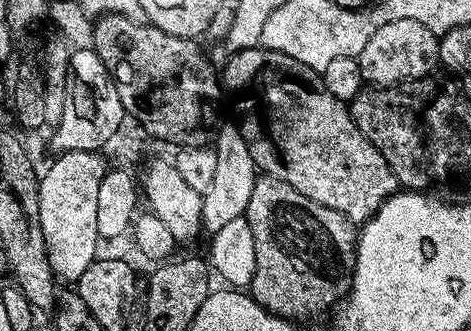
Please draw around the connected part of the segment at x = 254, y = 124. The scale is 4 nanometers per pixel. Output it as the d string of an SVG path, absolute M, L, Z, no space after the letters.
M262 47L243 49L239 53L231 53L228 58L227 66L221 69L221 85L226 92L228 89L229 92L239 96L239 109L243 112L243 121L241 120L243 138L253 155L256 166L264 174L280 177L282 181L289 183L289 187L301 191L301 195L305 195L305 199L313 199L313 203L321 203L321 207L329 207L333 211L345 215L353 223L368 221L397 192L400 183L393 175L389 163L385 163L385 155L381 155L381 151L377 151L377 147L373 147L373 143L369 143L369 139L365 139L365 135L361 135L357 123L353 123L350 108L333 95L329 95L329 91L323 86L322 76L316 70L297 63L297 59L289 59L289 55L281 55L277 51L269 51Z

